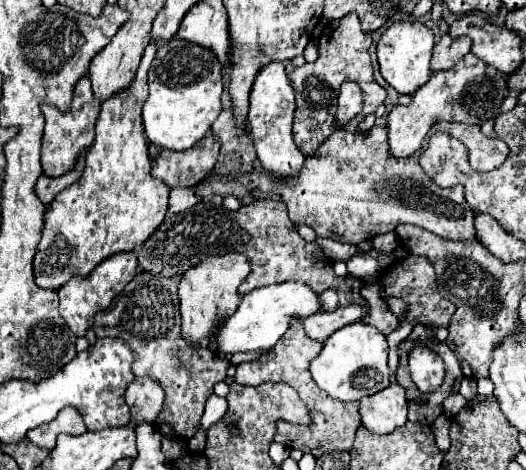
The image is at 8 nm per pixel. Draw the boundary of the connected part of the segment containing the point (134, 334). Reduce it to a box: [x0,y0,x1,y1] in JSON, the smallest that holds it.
[93,272,231,442]

